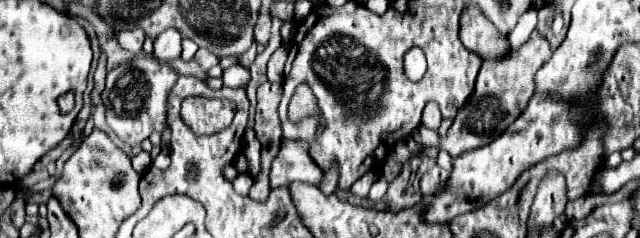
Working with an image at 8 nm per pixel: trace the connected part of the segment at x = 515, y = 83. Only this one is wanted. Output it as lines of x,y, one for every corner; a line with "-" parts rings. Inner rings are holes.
532,33
518,51
510,51
498,61
484,61
476,79
476,89
468,97
468,103
458,111
448,135
440,139
440,149
448,151
450,157
458,157
458,153
466,153
486,145
486,141
494,141
494,137
498,137
498,133
506,129
506,125
510,125
522,109
526,109
534,95
534,73
550,59
550,55
552,51
548,41
538,33

